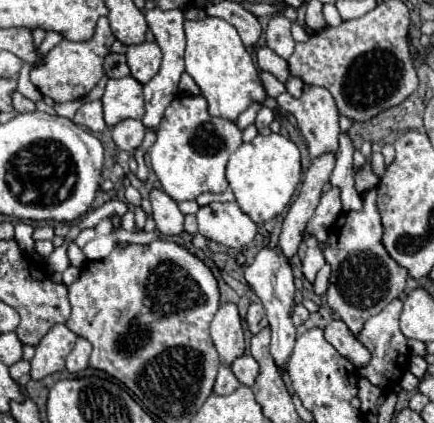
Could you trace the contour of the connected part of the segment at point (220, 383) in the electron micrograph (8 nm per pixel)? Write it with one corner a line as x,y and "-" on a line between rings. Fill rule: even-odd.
220,366
220,368
218,368
218,378
216,378
216,382
214,382
214,394
226,396
226,394
234,392
238,386
240,386
240,382
238,382
238,378
230,372
230,368
228,368
228,366

